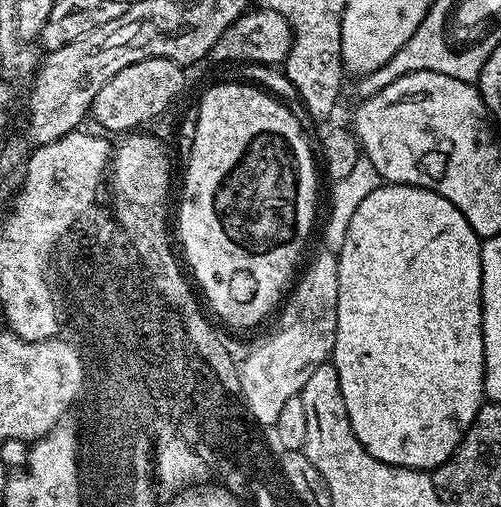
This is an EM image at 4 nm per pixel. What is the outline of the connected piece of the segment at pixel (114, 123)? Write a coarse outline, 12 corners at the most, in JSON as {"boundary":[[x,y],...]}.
{"boundary":[[149,58],[97,90],[90,119],[127,134],[166,113],[184,65]]}

